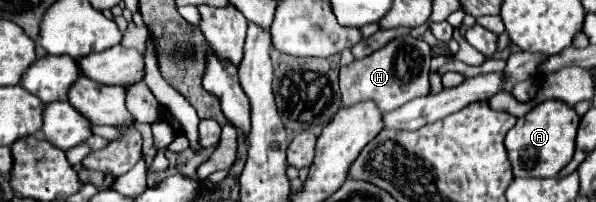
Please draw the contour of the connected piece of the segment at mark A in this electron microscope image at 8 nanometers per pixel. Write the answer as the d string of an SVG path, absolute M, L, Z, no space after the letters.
M543 101L527 117L517 119L517 125L505 137L505 149L513 177L557 177L557 173L573 157L577 127L579 115L575 109L567 109L567 105L561 101Z

